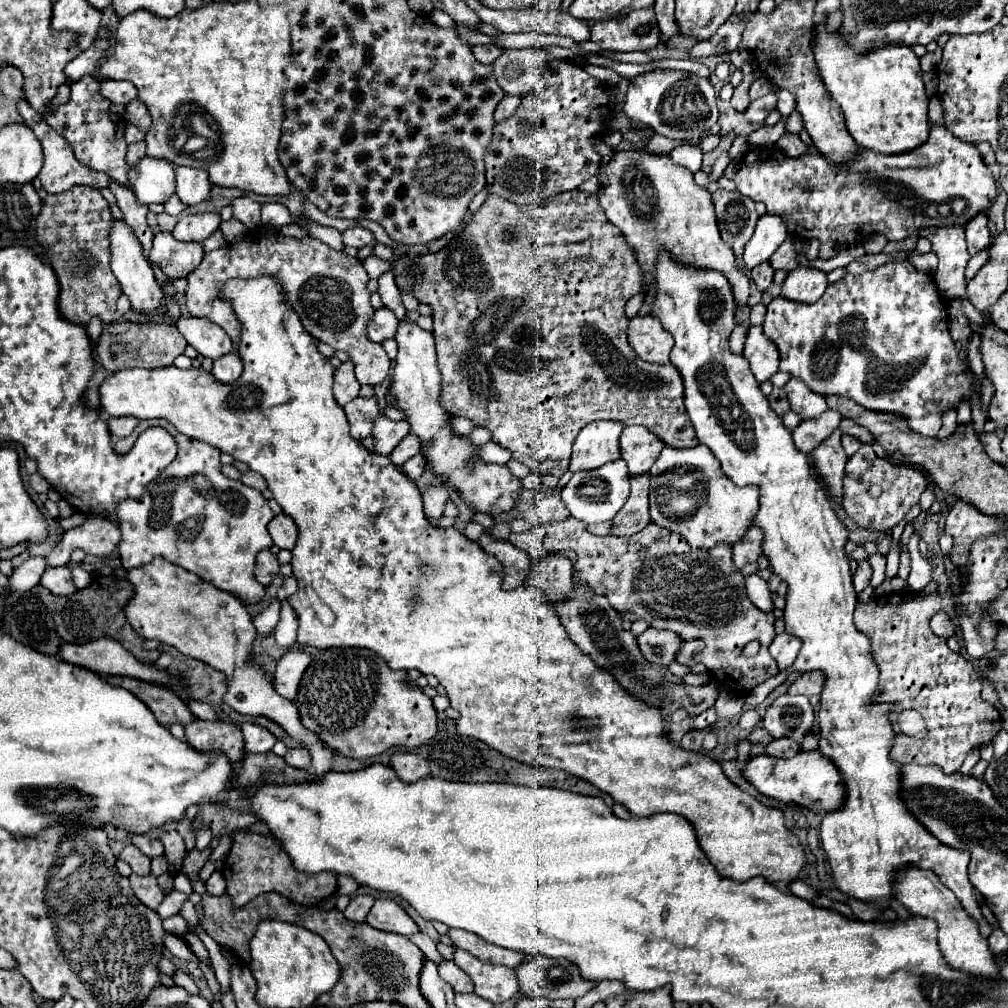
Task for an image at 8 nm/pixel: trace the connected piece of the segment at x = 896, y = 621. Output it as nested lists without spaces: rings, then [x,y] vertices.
[[[938,592],[930,594],[930,596],[914,594],[914,598],[906,594],[904,602],[898,606],[890,606],[886,598],[872,600],[868,604],[858,602],[856,612],[854,612],[854,622],[856,622],[856,628],[870,638],[870,644],[872,644],[870,650],[872,650],[874,662],[880,670],[880,680],[878,680],[874,702],[894,704],[896,708],[892,712],[900,712],[904,708],[914,708],[922,714],[922,718],[928,724],[928,736],[924,740],[904,736],[902,732],[898,732],[898,728],[894,728],[896,740],[890,750],[892,762],[898,762],[898,764],[938,764],[944,770],[944,774],[954,774],[960,770],[960,766],[966,760],[970,750],[982,748],[994,740],[994,736],[1002,728],[1002,724],[1000,724],[1002,718],[1000,718],[998,708],[994,708],[992,704],[988,704],[980,698],[982,678],[980,678],[978,670],[974,668],[974,664],[968,662],[962,654],[952,652],[946,646],[946,640],[936,636],[930,630],[930,618],[940,610],[940,602],[942,602],[942,596]]]

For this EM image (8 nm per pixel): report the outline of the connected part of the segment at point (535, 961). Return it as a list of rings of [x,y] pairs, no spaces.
[[[530,956],[518,968],[516,976],[520,992],[524,996],[540,998],[580,998],[596,986],[592,980],[584,980],[576,964],[566,958]]]

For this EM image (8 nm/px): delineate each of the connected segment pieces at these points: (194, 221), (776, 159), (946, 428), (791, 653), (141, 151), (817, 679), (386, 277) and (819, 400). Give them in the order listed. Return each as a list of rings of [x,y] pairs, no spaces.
[[[194,214],[182,216],[172,230],[172,236],[180,242],[204,242],[220,226],[218,214]]]
[[[932,126],[928,142],[908,154],[884,156],[860,150],[858,158],[842,168],[828,164],[828,160],[814,148],[800,158],[788,158],[778,148],[752,148],[738,162],[738,172],[732,180],[740,194],[752,198],[754,202],[764,202],[770,214],[782,216],[792,236],[800,236],[800,240],[816,238],[820,242],[836,244],[858,244],[862,242],[858,238],[876,232],[886,234],[888,240],[902,240],[928,226],[966,226],[974,216],[986,212],[998,196],[996,180],[990,168],[982,162],[978,148],[956,140],[956,136],[944,126]]]
[[[944,412],[944,426],[940,428],[940,432],[938,432],[938,436],[936,438],[946,438],[946,436],[950,436],[952,432],[956,432],[956,426],[958,426],[958,422],[956,422],[956,412]]]
[[[788,632],[776,634],[776,638],[770,644],[770,654],[778,662],[780,670],[786,670],[786,668],[790,668],[794,664],[796,656],[800,652],[800,646],[802,646],[802,642],[796,636],[792,636]]]
[[[136,142],[128,146],[128,154],[126,154],[126,162],[130,166],[136,166],[142,158],[146,156],[146,142]]]
[[[818,670],[804,672],[790,684],[788,694],[792,694],[792,696],[796,696],[796,694],[814,696],[814,694],[822,692],[822,686],[824,686],[824,674],[820,674]]]
[[[392,272],[382,274],[382,276],[378,278],[378,284],[380,284],[378,294],[380,294],[384,306],[386,306],[386,308],[392,308],[392,312],[396,312],[396,318],[402,320],[402,318],[406,316],[406,308],[402,306],[400,290],[398,290],[398,286],[396,286],[396,282],[394,282]]]
[[[790,378],[788,384],[784,386],[784,390],[788,394],[790,408],[800,418],[816,418],[818,414],[828,410],[828,404],[826,404],[824,396],[808,390],[808,386],[804,386],[804,382],[800,382],[798,378]]]

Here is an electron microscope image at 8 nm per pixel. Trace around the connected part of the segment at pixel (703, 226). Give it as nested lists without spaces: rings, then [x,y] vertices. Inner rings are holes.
[[[638,150],[638,152],[614,152],[612,160],[598,170],[598,178],[604,184],[598,190],[598,198],[602,208],[606,210],[608,220],[620,228],[620,232],[624,234],[628,246],[634,250],[636,260],[642,268],[644,274],[648,274],[654,280],[654,268],[656,268],[656,258],[662,250],[666,250],[670,254],[670,258],[674,258],[676,262],[680,262],[682,266],[690,264],[698,270],[716,270],[722,272],[726,276],[726,280],[730,282],[734,300],[738,308],[744,308],[748,304],[748,296],[750,296],[750,280],[744,274],[744,270],[740,270],[736,256],[732,252],[732,248],[728,244],[722,242],[720,232],[718,232],[718,224],[716,224],[716,216],[714,216],[714,204],[712,204],[712,196],[706,188],[700,188],[694,184],[692,180],[692,172],[674,164],[670,156],[666,154],[650,154],[646,150]]]

